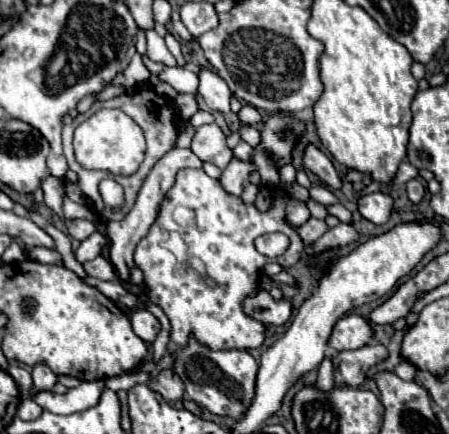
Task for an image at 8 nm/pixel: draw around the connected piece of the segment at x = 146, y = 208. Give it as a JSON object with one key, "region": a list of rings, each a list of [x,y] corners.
{"region":[[[172,149],[170,153],[166,153],[154,167],[152,171],[148,173],[142,189],[140,189],[140,199],[136,199],[136,205],[132,207],[132,211],[124,217],[124,221],[120,223],[110,223],[108,225],[108,235],[112,239],[112,247],[110,247],[110,261],[112,265],[116,267],[118,275],[122,281],[128,279],[128,271],[134,267],[134,261],[132,261],[132,253],[134,253],[134,247],[138,245],[138,241],[148,235],[150,227],[154,225],[156,217],[158,217],[158,211],[160,211],[160,203],[162,199],[166,197],[166,193],[172,189],[174,185],[174,179],[176,179],[176,173],[180,169],[186,169],[186,167],[202,167],[202,161],[192,153],[192,149]]]}

